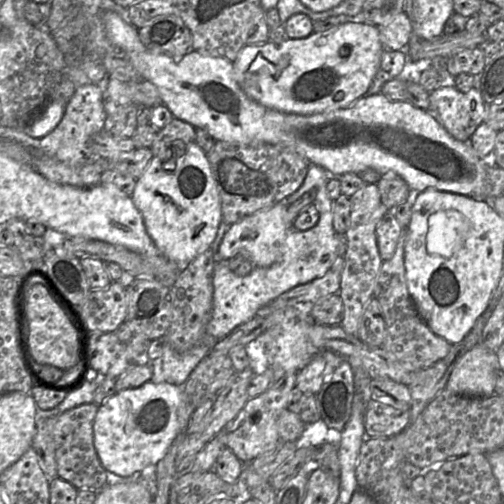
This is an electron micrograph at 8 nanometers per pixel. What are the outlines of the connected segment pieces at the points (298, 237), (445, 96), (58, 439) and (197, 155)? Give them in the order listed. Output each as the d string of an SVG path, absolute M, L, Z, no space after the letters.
M310 165L307 175L297 191L288 196L287 204L301 198L304 194L314 191L313 204L319 212L317 224L308 230L297 230L290 225L279 261L270 267L255 267L248 275L238 276L228 267L228 261L222 260L215 264L213 277L213 303L206 333L223 339L235 328L251 320L258 311L269 305L281 294L296 286L306 284L324 276L339 257L338 240L333 228L334 201L327 192L327 181L332 177L322 167Z
M480 75L476 76L476 83L467 93L459 91L454 85L443 85L429 93L432 116L438 119L445 130L455 139L468 142L476 128L485 121L488 105L485 103L480 91Z
M82 404L49 419L49 435L55 445L57 475L78 490L99 491L111 479L102 466L93 443L93 423L98 405Z
M195 141L186 145L182 162L174 172L166 172L163 162L153 157L137 179L131 198L160 254L179 266L186 266L211 247L223 220L220 195L207 154Z

